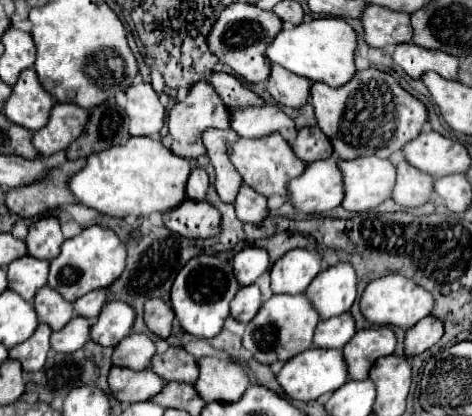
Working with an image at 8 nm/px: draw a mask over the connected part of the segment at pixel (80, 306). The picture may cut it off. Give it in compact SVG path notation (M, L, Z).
M95 290L95 292L89 292L83 298L79 298L73 306L75 306L75 312L79 316L89 318L89 320L95 320L101 314L101 310L103 310L105 304L107 304L105 290Z

